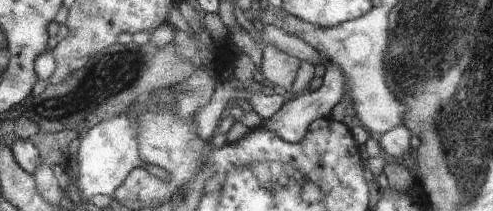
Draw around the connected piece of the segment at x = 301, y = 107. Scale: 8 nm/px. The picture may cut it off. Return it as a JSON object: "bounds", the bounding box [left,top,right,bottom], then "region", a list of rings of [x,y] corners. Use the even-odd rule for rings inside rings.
{"bounds":[258,62,348,143],"region":[[[329,62],[329,66],[327,66],[323,77],[322,86],[317,90],[307,92],[307,94],[289,98],[273,116],[263,119],[258,128],[261,130],[271,130],[271,132],[275,132],[281,140],[285,140],[285,142],[288,143],[301,142],[305,134],[307,134],[307,131],[310,130],[311,123],[329,115],[331,109],[341,101],[347,91],[348,86],[347,80],[345,80],[345,74],[339,70],[337,64]]]}

